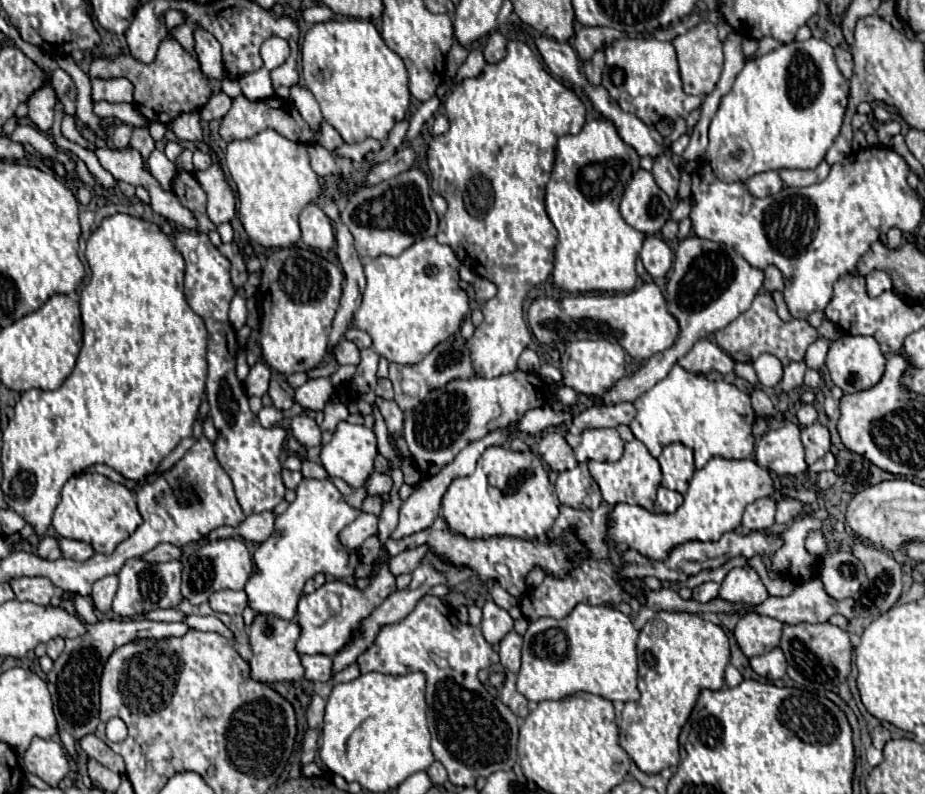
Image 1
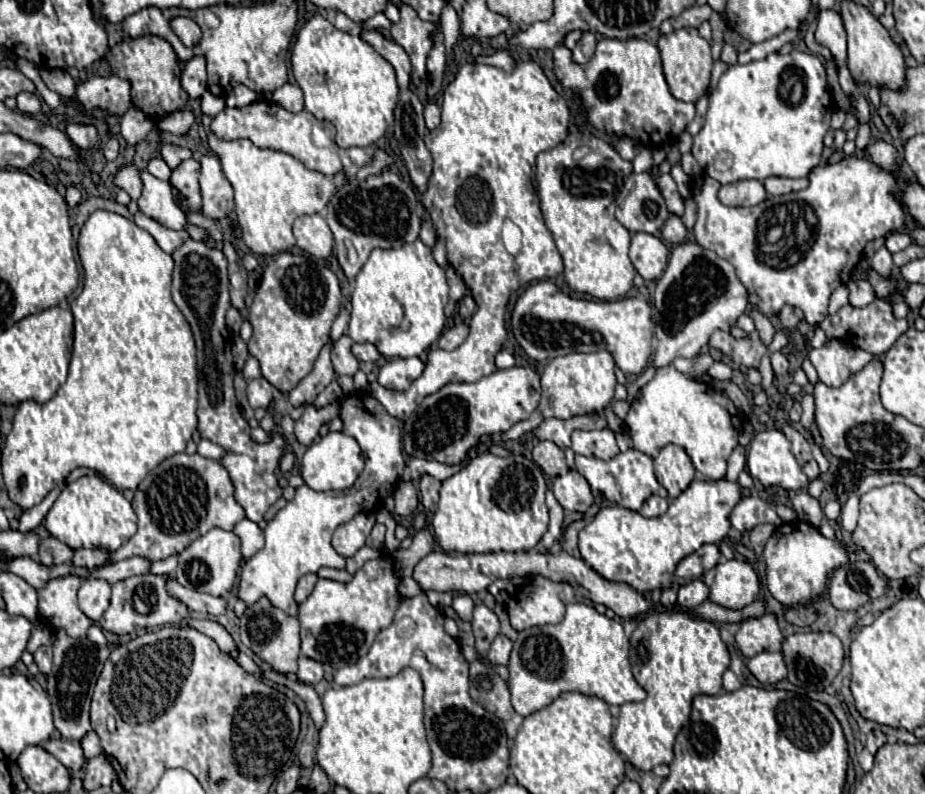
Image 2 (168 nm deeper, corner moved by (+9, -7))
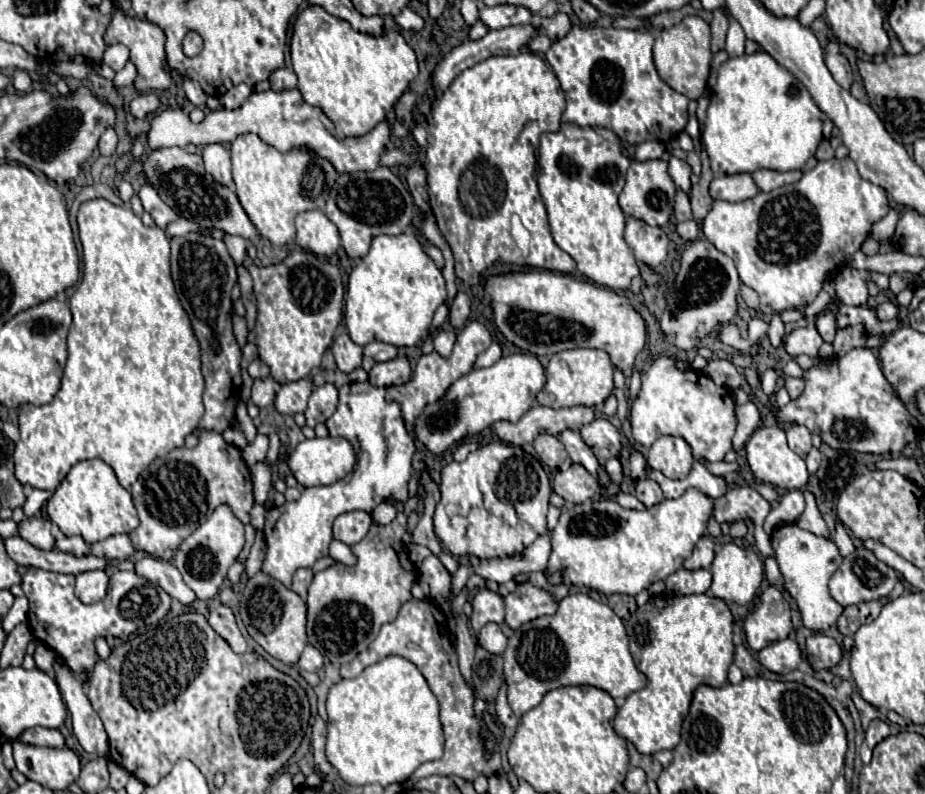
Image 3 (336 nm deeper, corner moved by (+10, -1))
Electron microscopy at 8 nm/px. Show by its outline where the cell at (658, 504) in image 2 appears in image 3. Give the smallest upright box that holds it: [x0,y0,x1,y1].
[634,480,664,508]

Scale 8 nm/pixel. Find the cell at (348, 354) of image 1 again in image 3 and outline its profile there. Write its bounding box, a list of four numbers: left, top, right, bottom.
[330,332,362,374]

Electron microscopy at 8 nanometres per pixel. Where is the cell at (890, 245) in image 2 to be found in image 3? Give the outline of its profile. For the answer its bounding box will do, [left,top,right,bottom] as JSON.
[870,210,898,242]

